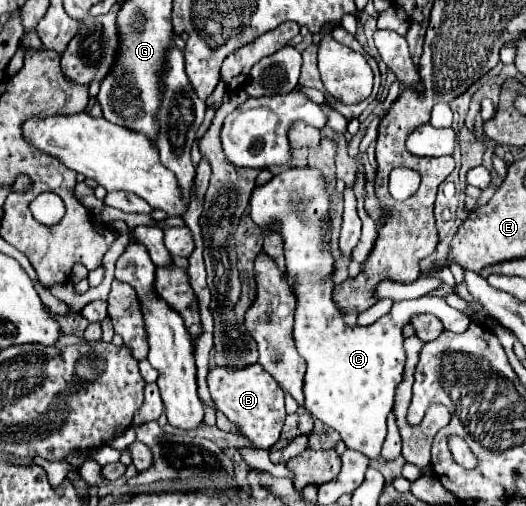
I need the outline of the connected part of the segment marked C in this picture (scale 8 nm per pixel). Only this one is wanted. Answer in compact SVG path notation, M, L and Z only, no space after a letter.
M294 168L292 172L286 170L272 180L268 180L262 186L256 186L250 196L250 218L262 226L272 220L278 220L280 232L284 234L284 252L286 252L286 270L290 274L290 286L296 292L298 306L296 306L296 322L294 322L294 342L300 352L300 356L306 360L306 376L304 376L304 408L318 420L322 420L326 426L340 432L342 440L348 448L354 448L368 458L376 460L380 456L382 444L387 434L387 418L394 406L394 394L396 386L402 382L404 372L404 336L402 328L410 322L414 314L434 314L443 324L446 330L462 333L468 328L470 318L460 310L450 308L440 296L420 296L414 300L402 300L392 306L392 310L376 320L370 326L356 326L348 328L342 320L340 310L332 302L332 272L334 272L334 260L328 248L330 236L322 240L322 234L318 232L318 224L314 224L314 216L326 216L328 218L328 194L324 192L324 182L318 170L312 168Z

